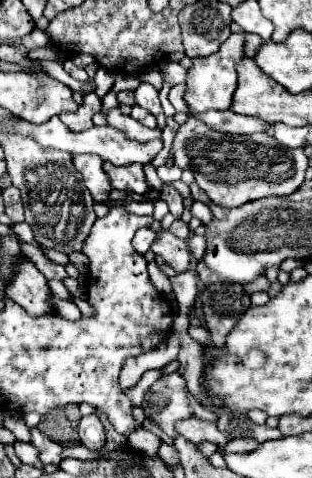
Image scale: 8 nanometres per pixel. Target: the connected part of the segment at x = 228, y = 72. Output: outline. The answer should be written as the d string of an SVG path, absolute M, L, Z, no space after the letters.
M230 34L230 38L220 46L220 50L208 58L196 58L194 66L188 70L188 90L184 100L192 114L208 110L230 110L232 96L236 90L236 64L244 58L244 34Z

